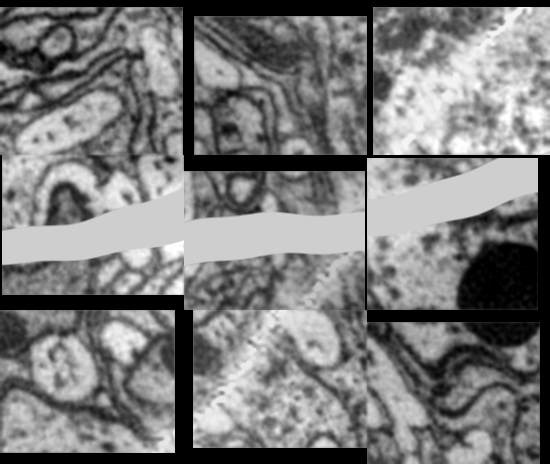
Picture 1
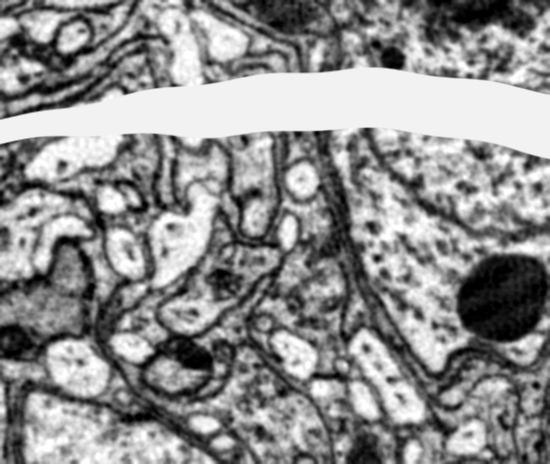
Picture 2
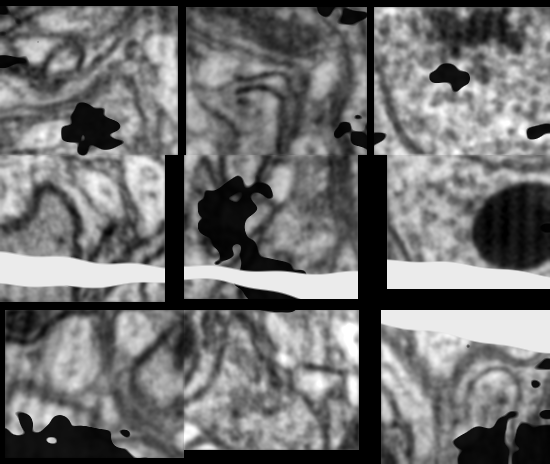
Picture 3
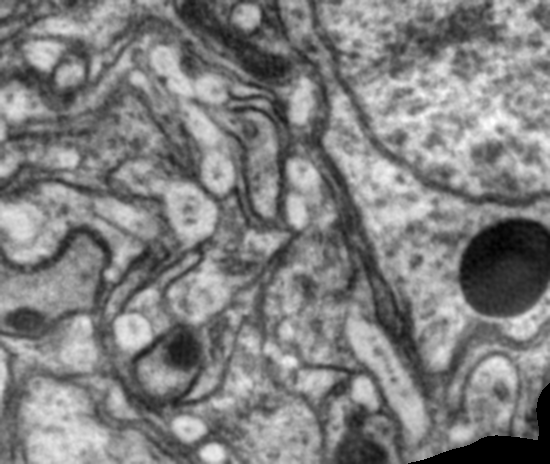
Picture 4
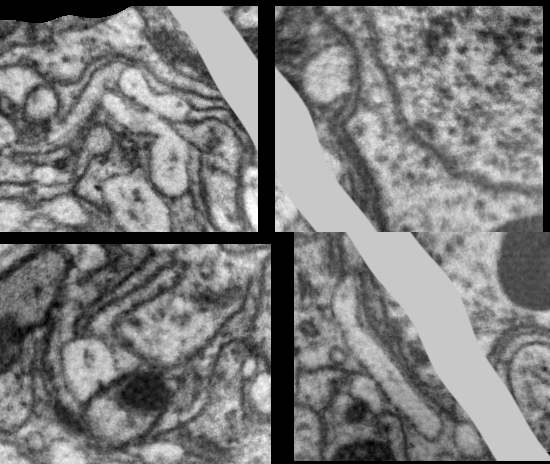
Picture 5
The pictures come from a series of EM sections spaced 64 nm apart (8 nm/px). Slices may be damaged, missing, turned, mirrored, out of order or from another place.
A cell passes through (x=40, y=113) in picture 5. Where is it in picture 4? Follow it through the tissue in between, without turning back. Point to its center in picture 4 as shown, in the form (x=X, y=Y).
(x=74, y=72)

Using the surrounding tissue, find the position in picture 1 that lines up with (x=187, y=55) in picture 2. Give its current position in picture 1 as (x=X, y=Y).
(x=165, y=73)

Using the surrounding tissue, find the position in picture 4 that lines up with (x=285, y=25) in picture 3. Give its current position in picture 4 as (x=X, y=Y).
(x=261, y=51)

